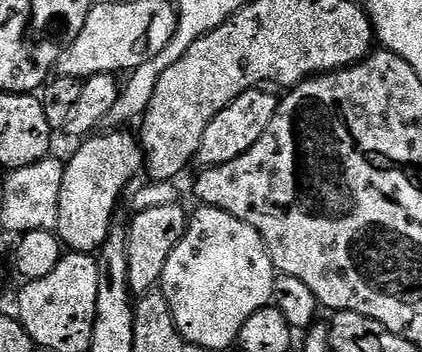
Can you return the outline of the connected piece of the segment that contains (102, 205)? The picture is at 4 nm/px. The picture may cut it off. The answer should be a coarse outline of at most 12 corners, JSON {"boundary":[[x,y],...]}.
{"boundary":[[100,131],[67,158],[55,234],[95,254],[144,168],[139,140]]}

